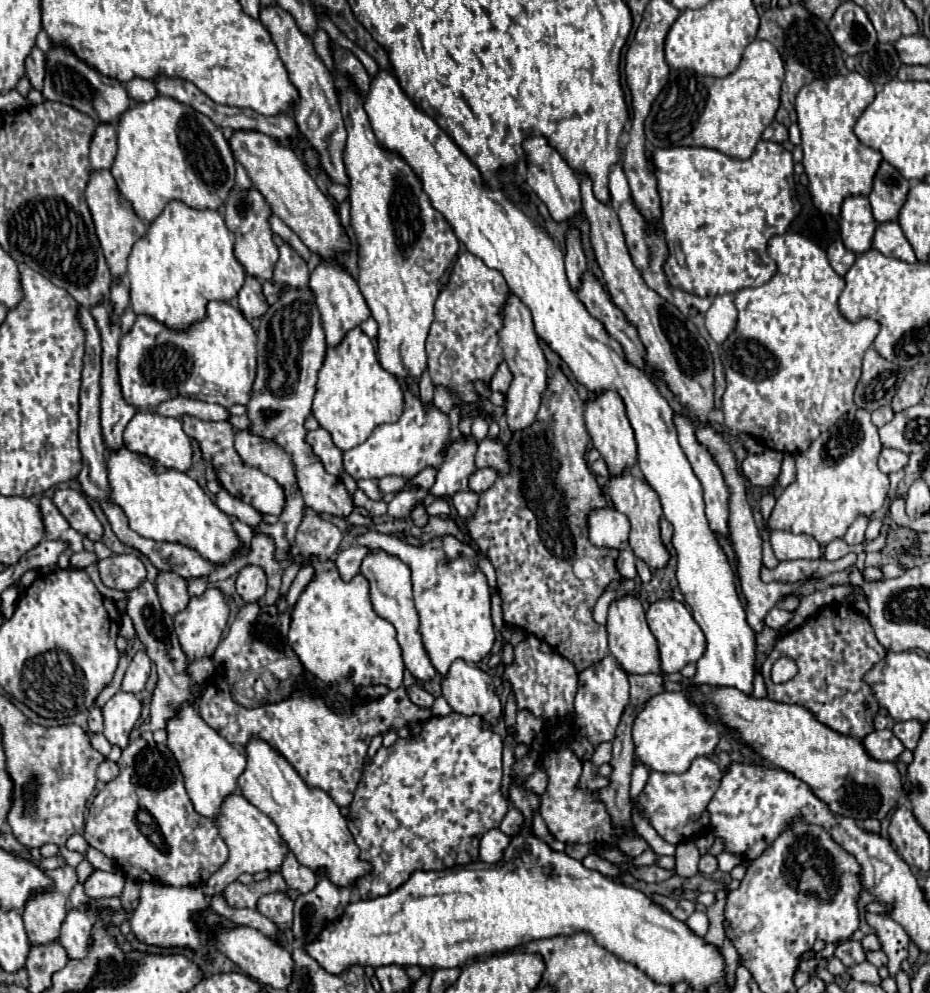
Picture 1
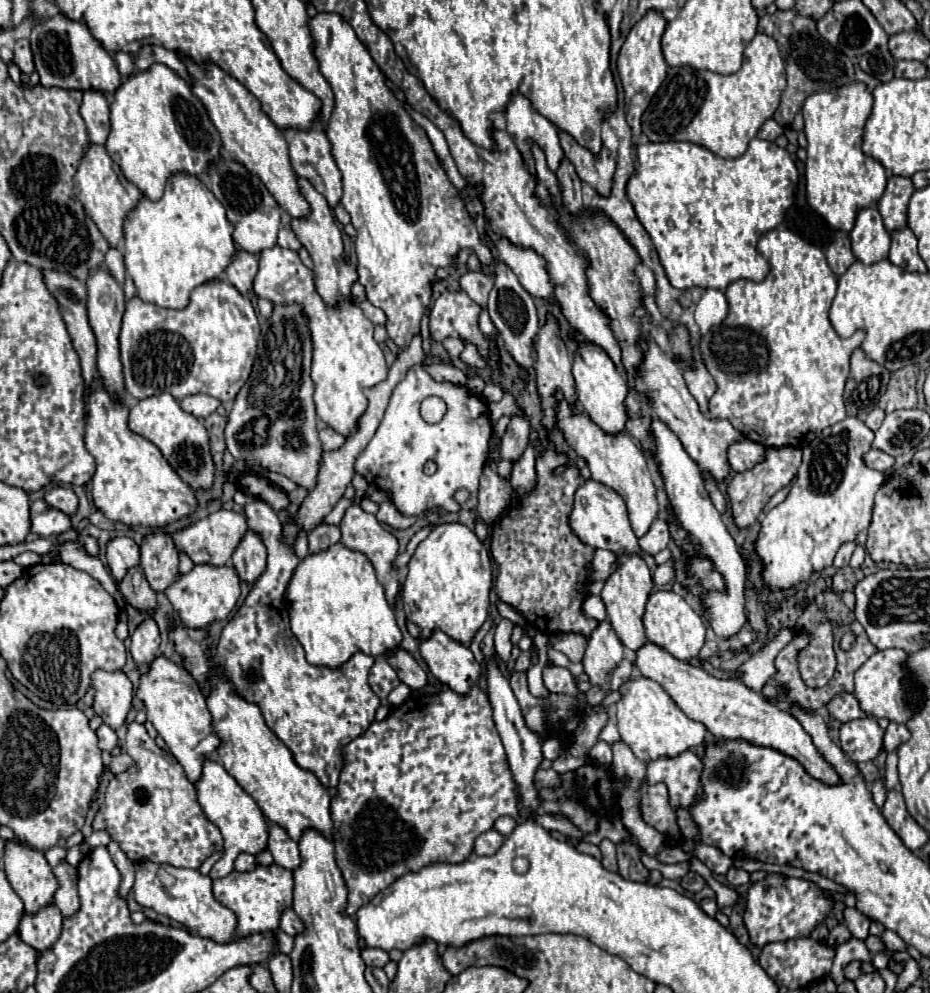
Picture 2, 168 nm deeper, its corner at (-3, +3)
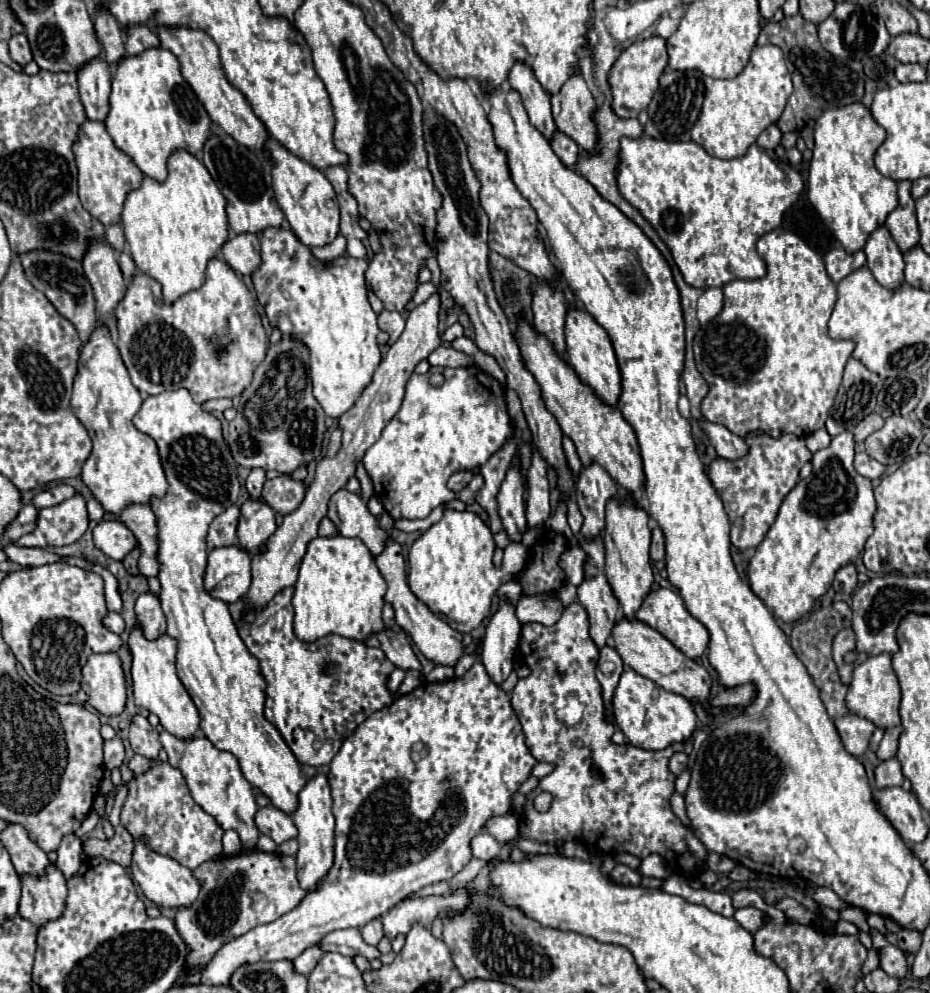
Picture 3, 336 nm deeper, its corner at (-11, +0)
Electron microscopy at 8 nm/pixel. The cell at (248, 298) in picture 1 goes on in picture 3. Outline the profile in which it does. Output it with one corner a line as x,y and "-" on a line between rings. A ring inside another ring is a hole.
239,233
229,237
221,247
223,259
241,275
251,275
259,263
259,237
255,233

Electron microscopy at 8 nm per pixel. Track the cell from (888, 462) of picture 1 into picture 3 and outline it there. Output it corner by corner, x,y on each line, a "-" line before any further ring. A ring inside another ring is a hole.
865,451
855,453
853,467
859,475
863,475
867,479
879,479
885,473
885,467
881,467
881,463
877,463
875,459
869,459
869,455
865,455

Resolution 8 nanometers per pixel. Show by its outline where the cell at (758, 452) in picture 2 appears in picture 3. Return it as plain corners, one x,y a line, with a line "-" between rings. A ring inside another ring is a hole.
699,421
699,427
705,431
705,435
709,437
711,445
715,447
719,457
725,459
739,459
741,455
745,455
747,447
743,437
731,433
727,427
711,423
711,421

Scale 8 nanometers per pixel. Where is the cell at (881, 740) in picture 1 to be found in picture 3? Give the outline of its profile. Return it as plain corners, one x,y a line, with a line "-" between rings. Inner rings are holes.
849,713
849,715
843,715
843,717
833,719
833,725
835,725
837,731
841,727
841,741
843,741
845,749
851,755
861,757
867,751
869,737
875,731
875,725
873,723
869,723
863,717
857,717
857,715

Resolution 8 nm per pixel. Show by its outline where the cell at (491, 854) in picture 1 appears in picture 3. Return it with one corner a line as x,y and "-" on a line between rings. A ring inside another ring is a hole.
479,833
471,839
471,853
475,859
489,861
489,859
497,857
499,851
501,851
501,845
489,833

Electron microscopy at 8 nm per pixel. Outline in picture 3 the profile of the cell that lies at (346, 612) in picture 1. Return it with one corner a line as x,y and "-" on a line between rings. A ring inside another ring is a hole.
343,535
311,539
291,599
295,609
295,635
301,641
317,641
329,633
337,633
365,641
373,631
385,629
381,619
385,587
387,583
361,539

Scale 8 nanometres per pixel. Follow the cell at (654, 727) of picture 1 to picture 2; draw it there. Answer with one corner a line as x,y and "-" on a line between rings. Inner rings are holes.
643,676
629,678
629,682
621,686
621,692
623,698
617,702
619,734
639,760
651,762
659,758
675,758
705,742
707,728
701,722
691,720
657,682

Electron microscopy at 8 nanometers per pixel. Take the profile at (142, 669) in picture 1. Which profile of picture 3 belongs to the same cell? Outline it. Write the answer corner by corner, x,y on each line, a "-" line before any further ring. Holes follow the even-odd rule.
151,591
141,593
135,603
135,613
147,639
157,639
159,635
165,633
165,615
155,593

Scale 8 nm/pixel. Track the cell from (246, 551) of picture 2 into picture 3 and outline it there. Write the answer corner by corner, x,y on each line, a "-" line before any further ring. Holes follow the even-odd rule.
247,499
241,505
237,539
249,553
261,551
261,543
277,529
275,511
261,499

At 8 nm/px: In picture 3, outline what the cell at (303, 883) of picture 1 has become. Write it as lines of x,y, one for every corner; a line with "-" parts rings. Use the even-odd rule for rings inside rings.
273,805
259,807
259,811
255,813
255,825
259,833
271,837
277,845
297,837
297,827
293,827
291,817

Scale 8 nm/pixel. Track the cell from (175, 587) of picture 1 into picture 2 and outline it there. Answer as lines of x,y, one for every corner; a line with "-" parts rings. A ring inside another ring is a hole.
169,534
145,536
141,544
141,566
145,570
149,586
155,592
165,592
181,578
179,554
173,548
173,540

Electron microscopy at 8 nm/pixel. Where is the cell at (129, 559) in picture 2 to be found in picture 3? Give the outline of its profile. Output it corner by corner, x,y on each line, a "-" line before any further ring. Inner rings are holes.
101,521
93,527
93,543
107,557
121,561
133,549
137,539
121,521

